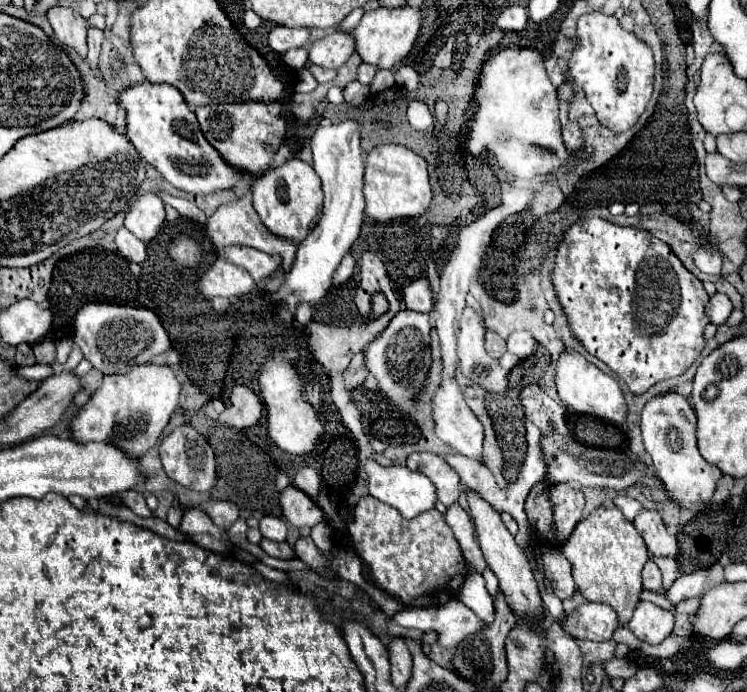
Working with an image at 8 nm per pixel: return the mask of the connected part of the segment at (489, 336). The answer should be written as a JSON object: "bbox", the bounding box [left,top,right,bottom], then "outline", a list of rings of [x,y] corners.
{"bbox":[486,330,506,358],"outline":[[[486,330],[486,352],[492,358],[500,358],[506,352],[506,340],[494,334],[492,330]]]}

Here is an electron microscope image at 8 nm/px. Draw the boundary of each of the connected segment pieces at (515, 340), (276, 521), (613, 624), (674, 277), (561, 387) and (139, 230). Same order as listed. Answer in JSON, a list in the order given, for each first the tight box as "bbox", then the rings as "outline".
[{"bbox":[508,334,538,358],"outline":[[[512,334],[508,338],[508,352],[516,354],[518,358],[528,358],[536,352],[538,340],[532,334]]]},{"bbox":[260,516,288,542],"outline":[[[264,516],[260,520],[260,532],[264,538],[268,540],[274,540],[274,542],[284,542],[286,540],[286,532],[288,532],[288,526],[282,518],[278,516]]]},{"bbox":[564,602,618,642],"outline":[[[592,602],[578,606],[572,614],[568,614],[564,624],[566,632],[570,632],[574,638],[586,638],[594,642],[610,640],[618,626],[618,614],[612,606]]]},{"bbox":[552,216,708,394],"outline":[[[598,216],[594,218],[588,218],[588,220],[580,220],[576,222],[566,234],[564,234],[564,240],[560,242],[558,246],[558,254],[556,254],[556,264],[554,264],[554,272],[552,272],[552,280],[554,280],[554,286],[556,286],[556,292],[558,292],[558,298],[560,298],[560,304],[564,306],[564,312],[570,320],[570,328],[574,330],[574,334],[578,336],[578,340],[586,346],[586,350],[590,354],[594,354],[598,360],[602,360],[612,372],[616,372],[624,384],[630,388],[630,392],[634,394],[644,394],[646,390],[650,390],[654,384],[658,384],[660,380],[666,380],[666,378],[674,378],[674,376],[680,376],[684,374],[694,362],[696,358],[700,356],[702,348],[704,348],[704,326],[708,324],[708,316],[704,312],[706,304],[708,304],[708,294],[702,286],[702,282],[690,272],[684,268],[684,264],[676,258],[676,254],[672,252],[672,248],[668,244],[664,244],[662,240],[658,240],[656,236],[652,236],[650,232],[642,230],[642,228],[634,228],[634,226],[618,226],[618,224],[612,224],[608,220],[602,220]]]},{"bbox":[554,348,626,424],"outline":[[[564,348],[564,352],[558,358],[554,376],[556,376],[556,388],[558,388],[560,400],[566,406],[570,406],[572,410],[594,414],[594,416],[610,420],[614,424],[620,424],[626,420],[626,402],[624,402],[618,382],[612,376],[598,370],[592,362],[586,362],[586,358],[582,354],[578,354],[576,350]]]},{"bbox":[124,192,164,242],"outline":[[[146,192],[130,204],[124,218],[124,226],[134,232],[140,240],[150,242],[160,232],[164,220],[164,202],[156,194]]]}]

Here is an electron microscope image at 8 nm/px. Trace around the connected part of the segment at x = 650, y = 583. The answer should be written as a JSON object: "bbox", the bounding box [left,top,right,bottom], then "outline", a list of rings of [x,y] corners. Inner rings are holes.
{"bbox":[642,560,662,592],"outline":[[[648,560],[646,566],[644,566],[644,570],[646,570],[646,572],[642,572],[644,588],[650,590],[650,592],[660,590],[660,586],[662,586],[662,574],[660,574],[660,568],[658,568],[652,560]]]}

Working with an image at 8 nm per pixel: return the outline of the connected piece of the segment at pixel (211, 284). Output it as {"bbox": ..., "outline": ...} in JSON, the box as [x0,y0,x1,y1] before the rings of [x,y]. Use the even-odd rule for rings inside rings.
{"bbox":[198,258,254,300],"outline":[[[218,258],[210,270],[206,270],[198,282],[200,292],[206,300],[212,300],[216,296],[242,296],[254,290],[254,280],[246,272],[246,268],[236,266],[228,260]]]}

